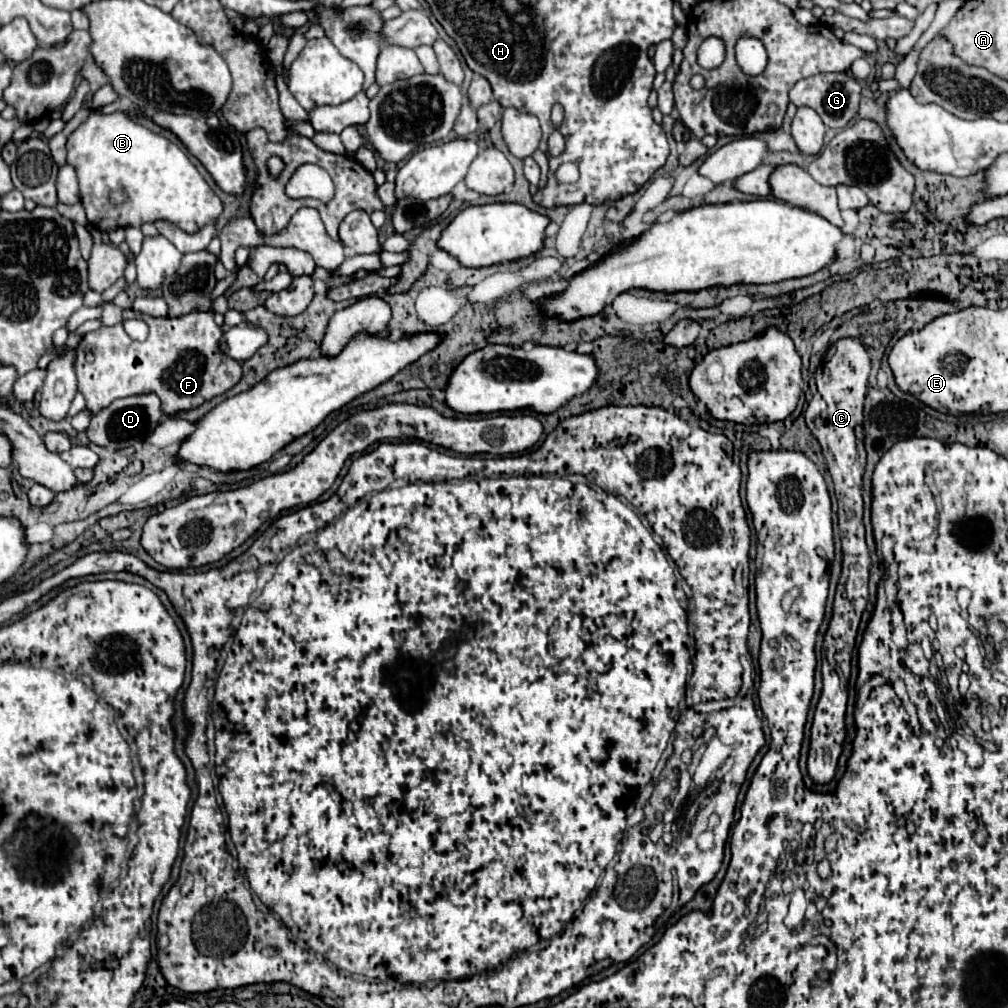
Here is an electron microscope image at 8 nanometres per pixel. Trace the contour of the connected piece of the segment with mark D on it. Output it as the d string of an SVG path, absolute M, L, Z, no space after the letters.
M142 394L142 396L130 396L130 398L120 398L114 400L108 408L100 410L86 434L92 444L108 448L108 450L122 450L128 446L134 446L136 442L142 442L162 420L162 410L160 410L160 400L154 394Z

